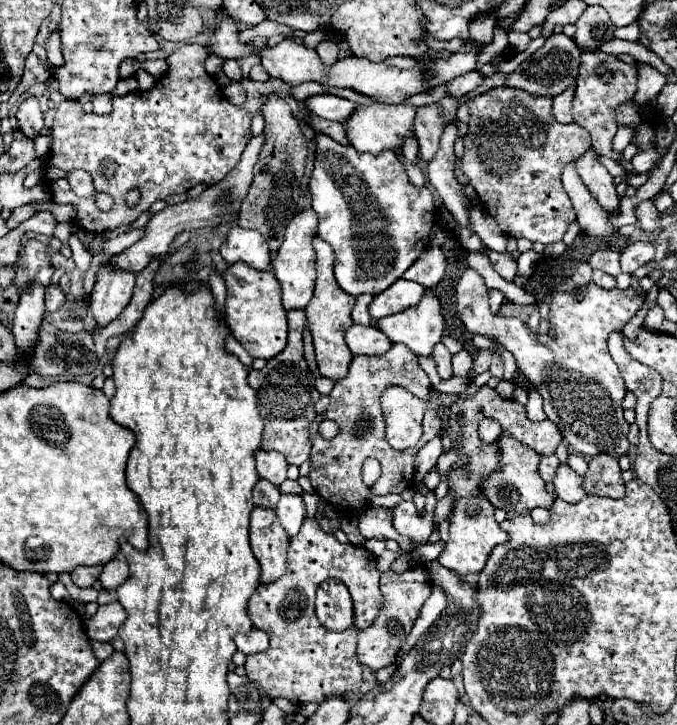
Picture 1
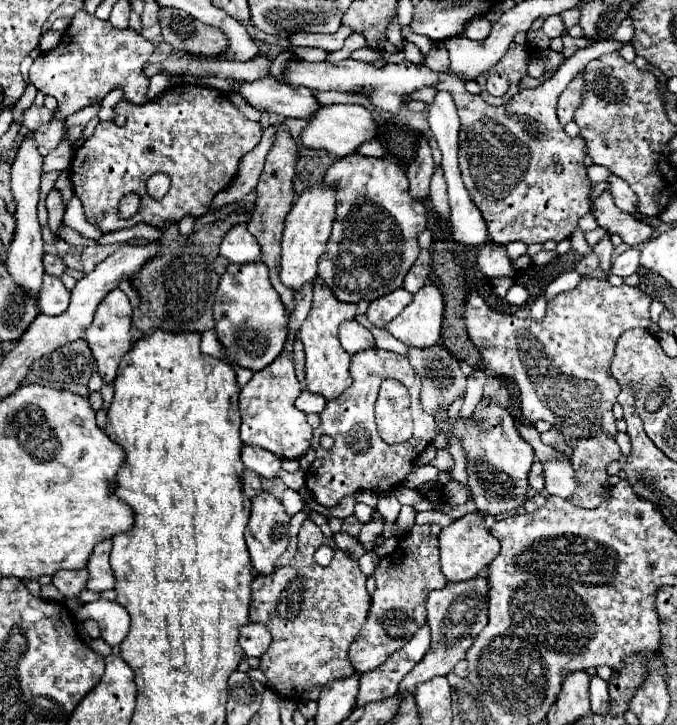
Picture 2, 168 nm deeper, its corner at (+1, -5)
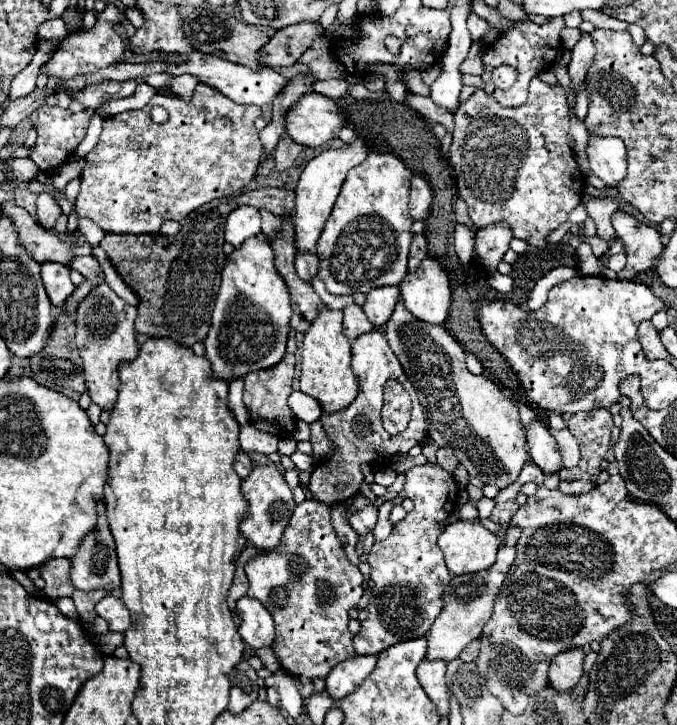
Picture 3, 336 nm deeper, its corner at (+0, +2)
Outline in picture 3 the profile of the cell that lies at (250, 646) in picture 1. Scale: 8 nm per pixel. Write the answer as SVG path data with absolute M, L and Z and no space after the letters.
M241 597L237 601L237 613L241 617L239 625L239 635L243 641L253 647L269 647L275 641L275 627L273 627L273 617L271 613L261 605L261 601L253 597Z

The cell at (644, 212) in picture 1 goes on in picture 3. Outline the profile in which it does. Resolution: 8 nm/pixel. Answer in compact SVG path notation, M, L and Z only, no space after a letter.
M589 133L587 159L591 171L607 187L615 187L623 179L623 173L627 173L625 145L617 137L599 137Z

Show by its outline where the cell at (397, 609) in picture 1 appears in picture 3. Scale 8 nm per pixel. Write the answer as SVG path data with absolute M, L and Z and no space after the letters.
M429 461L405 471L405 479L403 489L415 507L393 527L385 541L375 541L367 557L367 563L371 565L371 581L375 585L367 605L369 615L353 637L353 647L359 655L377 655L403 639L423 637L443 611L443 595L451 583L437 537L443 533L445 521L455 509L459 495L457 481L449 471Z

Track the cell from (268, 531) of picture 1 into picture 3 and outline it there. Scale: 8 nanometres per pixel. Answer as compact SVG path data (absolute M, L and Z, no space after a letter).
M275 465L253 467L251 473L241 481L241 493L243 493L243 499L249 505L247 507L247 517L239 525L241 533L257 549L263 549L263 551L275 549L275 545L279 545L279 541L281 541L281 535L287 527L287 521L289 521L291 513L297 507L297 503L293 501L291 489L289 489L287 481L283 479L281 471Z

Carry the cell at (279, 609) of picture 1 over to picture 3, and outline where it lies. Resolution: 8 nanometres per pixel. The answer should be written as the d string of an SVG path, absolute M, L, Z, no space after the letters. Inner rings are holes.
M305 499L297 509L293 511L289 525L281 537L281 543L261 555L255 555L247 561L245 573L249 579L249 591L247 595L253 599L259 599L265 609L271 613L275 621L275 641L273 649L281 661L281 667L291 675L303 675L309 679L315 677L327 677L327 673L341 661L355 657L353 649L353 635L347 629L349 623L349 609L357 607L361 595L363 595L363 575L361 571L349 563L345 549L331 525L331 509L329 505L317 501L317 499ZM317 579L325 579L331 585L333 599L327 599L321 603L319 591L317 591Z

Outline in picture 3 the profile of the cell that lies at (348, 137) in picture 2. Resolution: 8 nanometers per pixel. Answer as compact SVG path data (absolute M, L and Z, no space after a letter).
M311 91L285 113L285 121L285 131L295 143L321 147L325 141L337 137L337 129L345 125L345 115L333 99Z

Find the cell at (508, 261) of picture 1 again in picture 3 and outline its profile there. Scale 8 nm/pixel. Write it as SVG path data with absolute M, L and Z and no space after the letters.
M505 221L491 223L491 225L477 231L475 249L477 249L479 257L483 259L483 265L489 271L497 269L497 263L503 259L505 251L509 249L511 239L513 239L511 227Z

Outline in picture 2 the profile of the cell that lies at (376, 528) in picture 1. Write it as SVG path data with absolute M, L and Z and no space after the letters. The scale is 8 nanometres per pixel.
M370 522L366 526L362 526L362 532L358 536L358 540L362 542L364 548L370 548L372 542L382 534L382 522Z

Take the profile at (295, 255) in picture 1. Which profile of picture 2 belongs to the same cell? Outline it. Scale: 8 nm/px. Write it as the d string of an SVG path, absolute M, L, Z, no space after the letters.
M322 182L306 188L294 202L290 214L284 222L282 234L282 258L280 258L280 280L286 288L300 292L304 284L310 284L318 272L318 258L326 250L326 240L332 232L334 222L334 186L324 186Z

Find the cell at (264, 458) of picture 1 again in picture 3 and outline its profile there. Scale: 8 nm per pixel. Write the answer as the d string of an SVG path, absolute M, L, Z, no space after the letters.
M245 423L241 427L239 443L241 443L241 449L245 453L263 453L263 455L277 453L277 437L267 433L267 431L257 429L251 423Z

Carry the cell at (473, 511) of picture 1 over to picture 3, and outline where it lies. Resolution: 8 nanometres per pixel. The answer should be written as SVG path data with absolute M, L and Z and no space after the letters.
M479 521L449 523L439 535L439 547L445 553L445 565L451 575L465 575L489 569L497 559L501 539L485 529Z

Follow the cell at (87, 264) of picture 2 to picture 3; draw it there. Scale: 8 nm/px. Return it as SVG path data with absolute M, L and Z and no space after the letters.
M255 189L241 195L207 203L207 211L199 209L191 219L181 223L175 237L151 235L105 235L101 247L107 251L111 263L125 279L125 283L139 297L139 315L135 319L135 329L149 337L167 337L183 347L191 347L205 339L211 325L211 311L215 295L221 285L221 269L225 263L221 229L225 217L239 205L265 207L273 215L293 215L295 211L295 191L289 189Z

